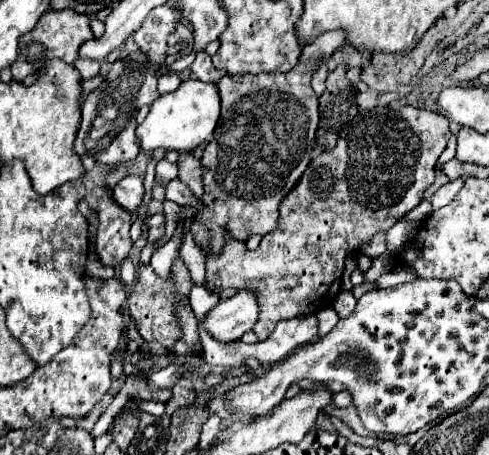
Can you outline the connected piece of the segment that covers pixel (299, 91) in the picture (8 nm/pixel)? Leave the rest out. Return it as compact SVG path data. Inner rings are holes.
M321 59L299 61L289 73L281 73L275 77L255 77L251 73L243 73L243 75L225 75L219 79L217 85L221 93L221 119L201 157L203 167L201 203L205 207L195 213L191 225L193 241L203 251L205 257L221 253L225 245L225 233L229 233L233 239L247 241L251 235L263 237L269 231L277 229L279 203L299 183L317 143L319 97L311 89L311 77L321 63L323 63Z

